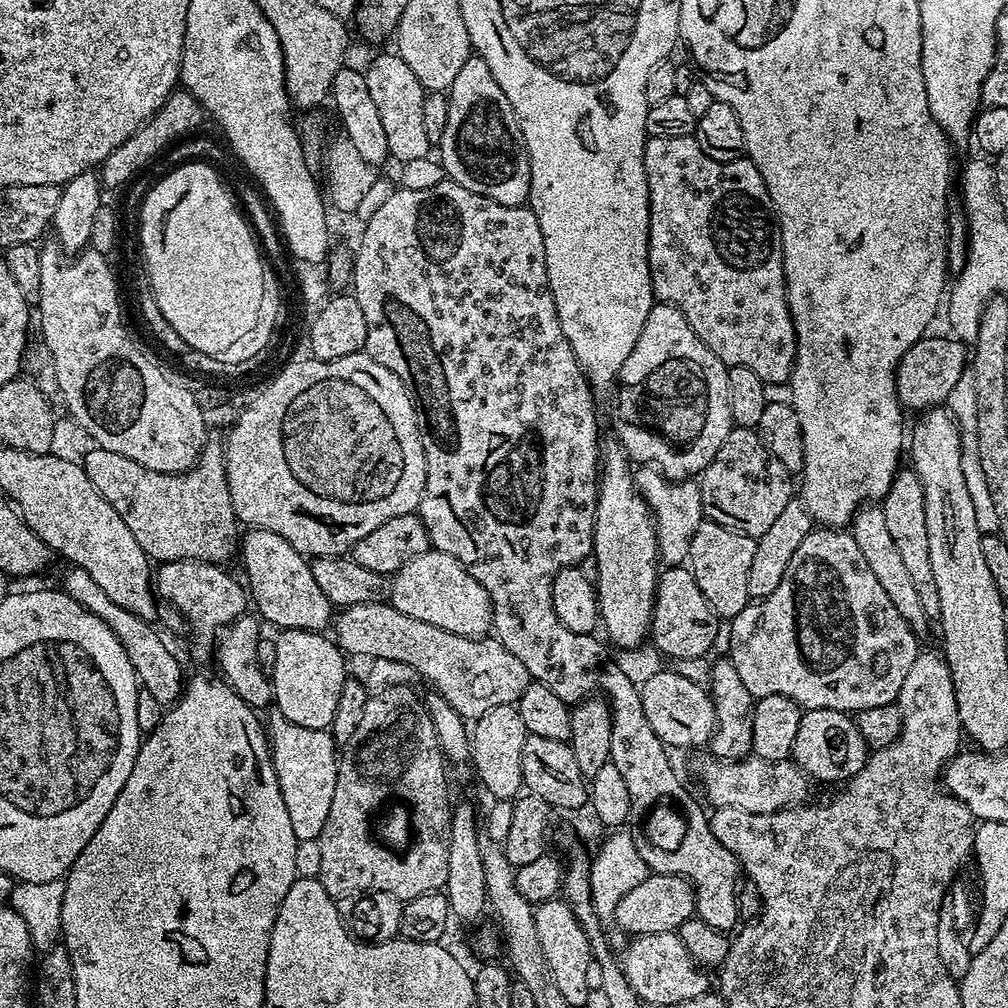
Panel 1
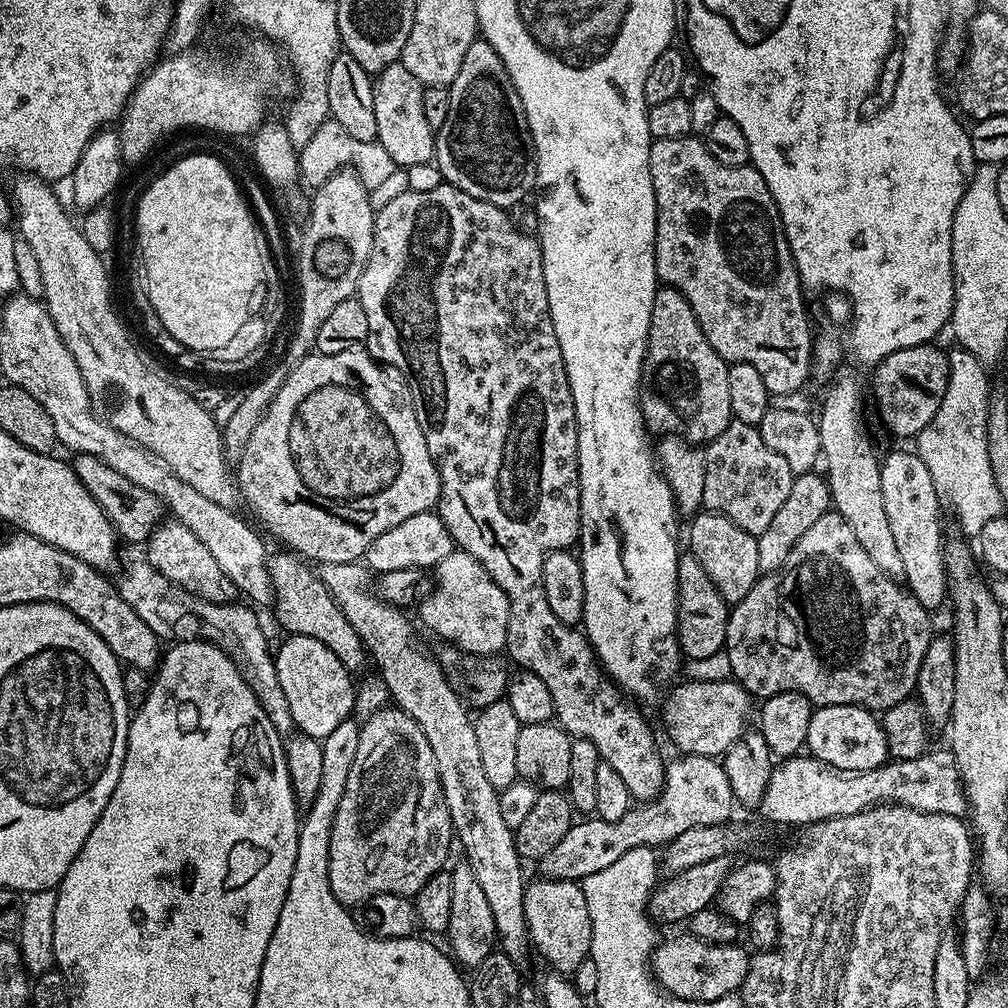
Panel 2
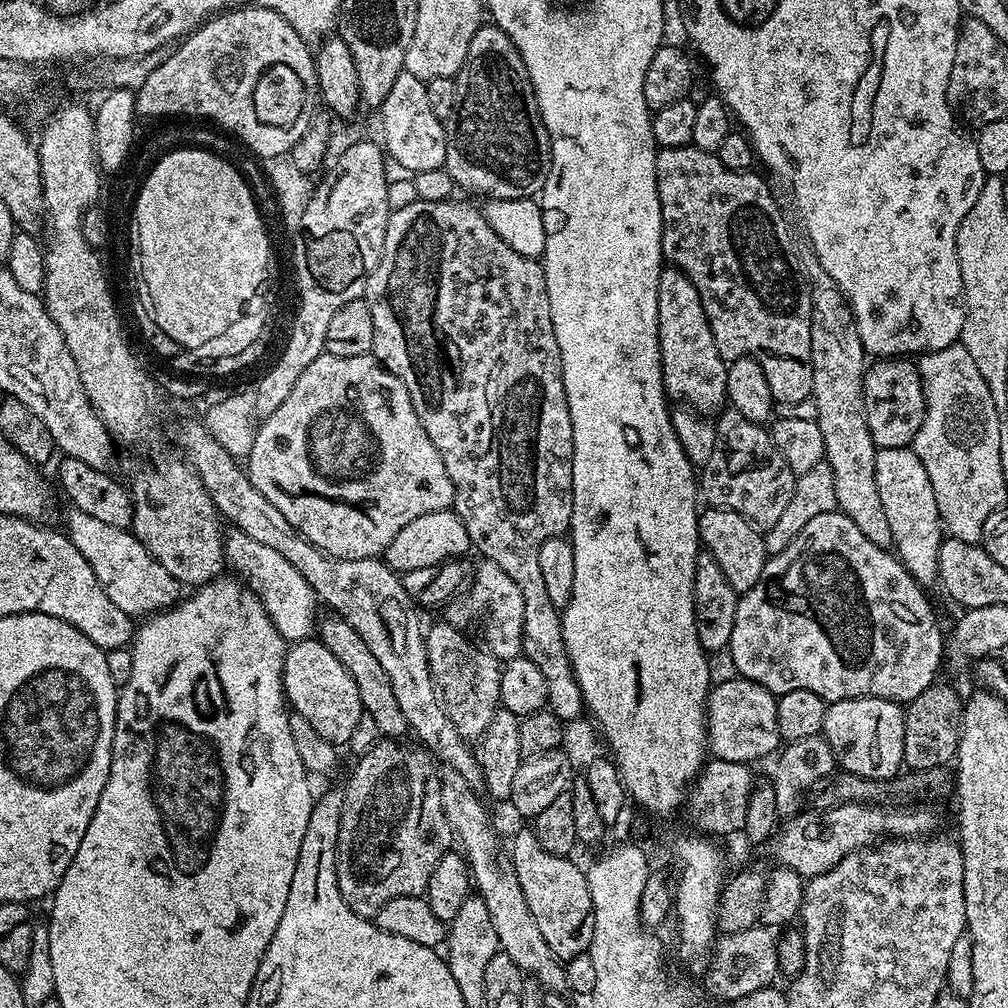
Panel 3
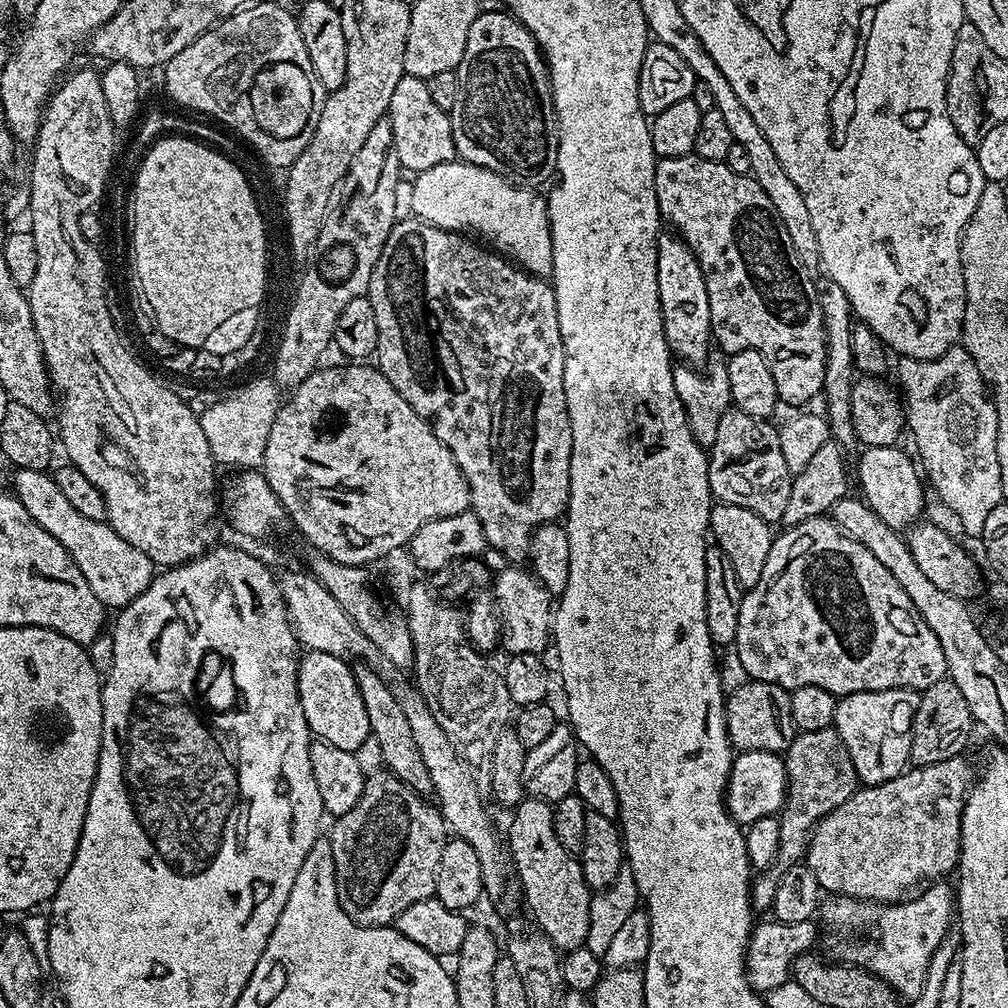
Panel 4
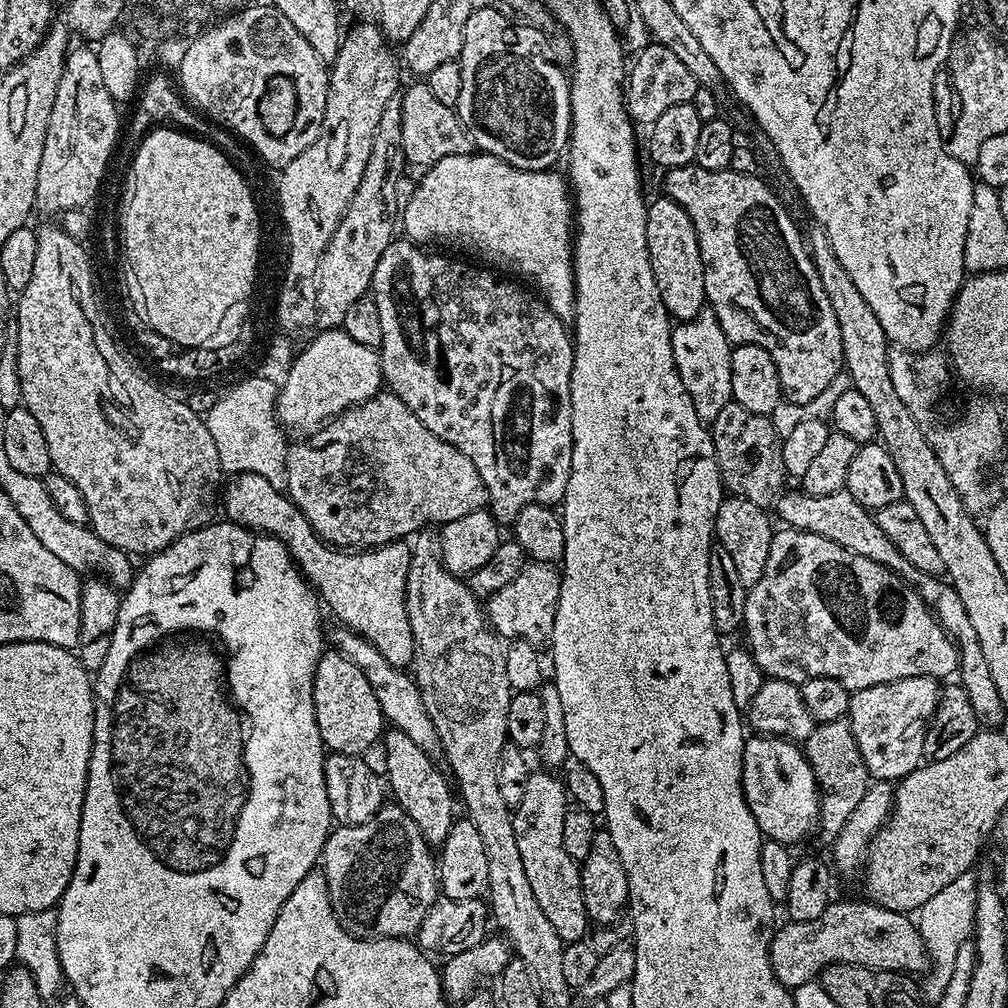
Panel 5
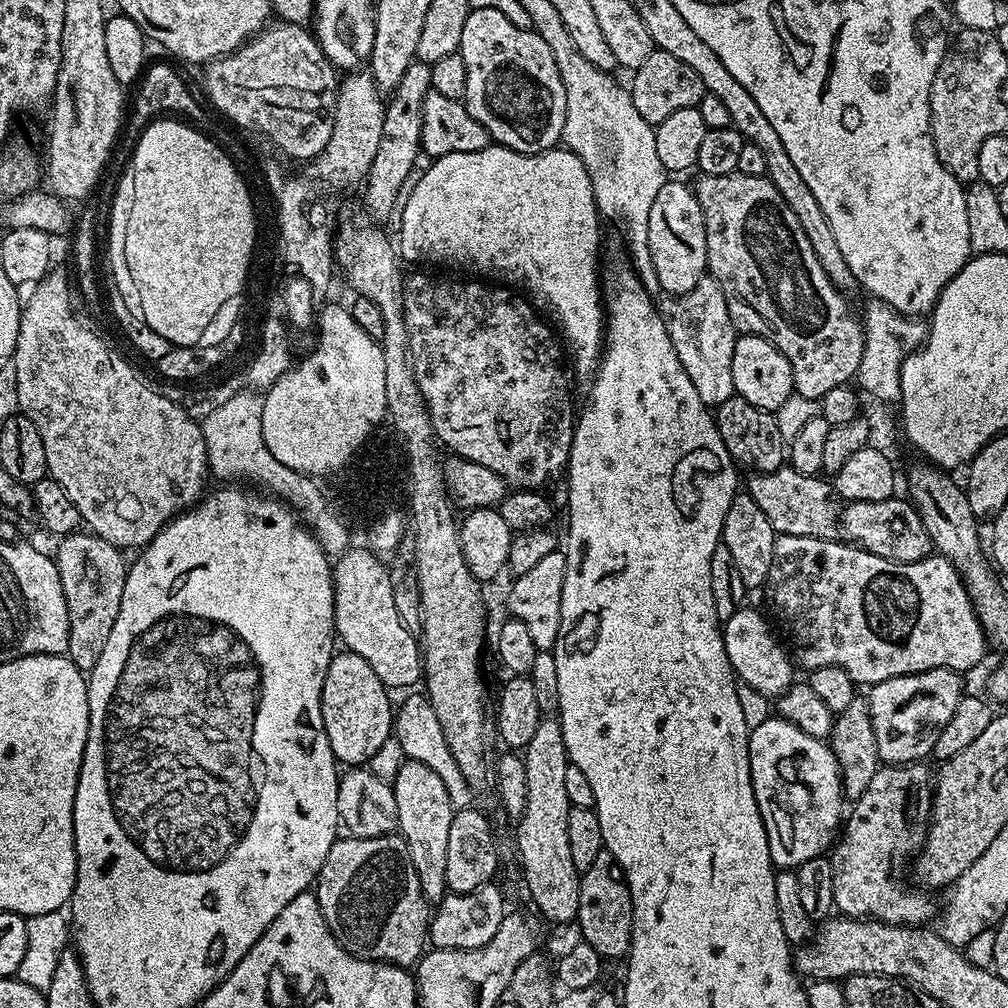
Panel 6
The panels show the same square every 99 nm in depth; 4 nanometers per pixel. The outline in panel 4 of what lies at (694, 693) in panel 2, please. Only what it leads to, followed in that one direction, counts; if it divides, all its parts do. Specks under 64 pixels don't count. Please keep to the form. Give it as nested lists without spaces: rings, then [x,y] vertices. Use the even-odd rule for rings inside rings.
[[[749,680],[747,684],[738,686],[738,690],[727,693],[724,709],[726,710],[726,730],[736,752],[787,752],[790,742],[798,733],[794,726],[794,718],[790,714],[789,689],[771,684]]]

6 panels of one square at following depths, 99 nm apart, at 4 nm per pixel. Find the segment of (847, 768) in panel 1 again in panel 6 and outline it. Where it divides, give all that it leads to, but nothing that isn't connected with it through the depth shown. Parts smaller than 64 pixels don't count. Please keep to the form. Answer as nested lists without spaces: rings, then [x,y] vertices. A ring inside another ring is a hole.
[[[935,668],[929,672],[890,678],[867,689],[866,699],[868,713],[874,726],[874,742],[885,765],[914,764],[932,756],[932,747],[934,742],[938,742],[938,734],[942,734],[946,722],[950,722],[950,718],[954,718],[954,710],[958,710],[958,702],[962,695],[960,680],[962,680],[961,673],[952,672],[949,668]]]

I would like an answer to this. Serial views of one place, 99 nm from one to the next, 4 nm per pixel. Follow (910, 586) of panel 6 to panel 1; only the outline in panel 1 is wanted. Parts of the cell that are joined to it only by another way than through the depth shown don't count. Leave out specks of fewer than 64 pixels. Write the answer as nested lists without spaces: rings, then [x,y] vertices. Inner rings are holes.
[[[816,526],[802,546],[794,550],[778,590],[764,600],[749,602],[736,616],[731,617],[732,633],[728,636],[727,655],[732,661],[742,686],[750,690],[753,698],[782,694],[801,709],[838,710],[855,714],[870,710],[870,706],[897,703],[906,673],[914,666],[918,651],[917,633],[898,614],[894,602],[882,590],[878,578],[870,571],[858,542],[851,531]]]

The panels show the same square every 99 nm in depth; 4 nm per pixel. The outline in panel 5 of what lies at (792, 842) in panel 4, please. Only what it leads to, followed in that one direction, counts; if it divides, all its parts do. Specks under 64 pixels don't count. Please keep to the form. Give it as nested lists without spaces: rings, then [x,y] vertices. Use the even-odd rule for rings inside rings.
[[[847,719],[817,724],[810,738],[802,741],[802,747],[804,756],[812,767],[816,787],[821,791],[818,836],[820,832],[822,839],[832,842],[842,826],[846,826],[846,818],[850,818],[850,813],[858,807],[858,802],[862,802],[862,794],[866,794],[870,783],[866,762],[862,762],[858,742],[854,742],[854,734]]]

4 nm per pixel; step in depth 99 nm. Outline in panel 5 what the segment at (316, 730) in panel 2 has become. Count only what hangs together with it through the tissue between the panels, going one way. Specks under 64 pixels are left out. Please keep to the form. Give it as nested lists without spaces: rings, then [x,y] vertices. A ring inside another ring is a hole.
[[[325,651],[319,662],[316,663],[312,697],[320,737],[329,753],[341,752],[359,757],[368,746],[383,737],[386,731],[386,721],[378,706],[378,698],[374,698],[374,690],[370,690],[370,682],[366,682],[366,674],[362,674],[362,670],[358,670],[358,666],[354,666],[354,662],[350,662],[350,658],[346,658],[339,651]]]

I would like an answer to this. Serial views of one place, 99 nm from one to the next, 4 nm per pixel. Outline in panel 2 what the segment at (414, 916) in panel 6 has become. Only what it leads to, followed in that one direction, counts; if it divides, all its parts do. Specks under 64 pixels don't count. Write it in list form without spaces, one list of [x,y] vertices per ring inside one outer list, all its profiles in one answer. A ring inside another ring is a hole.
[[[385,706],[360,725],[358,755],[354,758],[354,766],[350,766],[350,778],[346,781],[342,802],[338,802],[338,814],[334,814],[328,871],[330,886],[345,906],[359,905],[383,892],[412,898],[434,873],[447,865],[444,863],[451,848],[454,848],[452,819],[430,742],[426,742],[422,726],[414,722],[410,714],[395,706]]]

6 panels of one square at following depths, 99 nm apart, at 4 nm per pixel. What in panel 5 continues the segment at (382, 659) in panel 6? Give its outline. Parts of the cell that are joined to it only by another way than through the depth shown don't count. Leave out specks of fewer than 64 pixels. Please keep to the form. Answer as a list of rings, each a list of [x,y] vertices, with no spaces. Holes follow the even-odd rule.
[[[237,472],[227,479],[222,490],[222,510],[223,513],[225,510],[225,517],[231,523],[278,538],[312,590],[343,627],[366,637],[396,668],[405,669],[413,663],[413,631],[410,629],[404,594],[412,557],[407,543],[393,542],[380,548],[363,550],[333,548],[320,539],[287,493],[256,473]]]

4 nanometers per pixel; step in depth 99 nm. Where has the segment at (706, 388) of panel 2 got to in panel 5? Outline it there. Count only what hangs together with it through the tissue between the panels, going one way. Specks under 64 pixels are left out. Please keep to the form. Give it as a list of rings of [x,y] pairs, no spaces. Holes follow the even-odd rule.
[[[663,194],[657,196],[656,201],[648,204],[646,214],[646,242],[650,250],[654,278],[669,317],[676,322],[689,320],[706,308],[704,267],[698,234],[694,230],[694,222],[690,222],[690,214],[686,214],[686,210],[678,206],[678,202]]]

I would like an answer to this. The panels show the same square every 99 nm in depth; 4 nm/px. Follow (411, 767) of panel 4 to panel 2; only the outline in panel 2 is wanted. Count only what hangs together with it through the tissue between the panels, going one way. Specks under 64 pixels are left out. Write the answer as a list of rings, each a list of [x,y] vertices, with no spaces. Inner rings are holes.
[[[280,550],[277,556],[268,556],[269,577],[272,579],[272,595],[274,607],[276,606],[276,620],[285,628],[285,633],[294,636],[309,636],[318,638],[322,646],[326,646],[346,666],[348,671],[356,674],[366,664],[366,649],[364,643],[358,638],[354,626],[346,622],[346,614],[338,610],[338,602],[326,590],[320,581],[319,575],[312,572],[301,557],[288,550]]]

